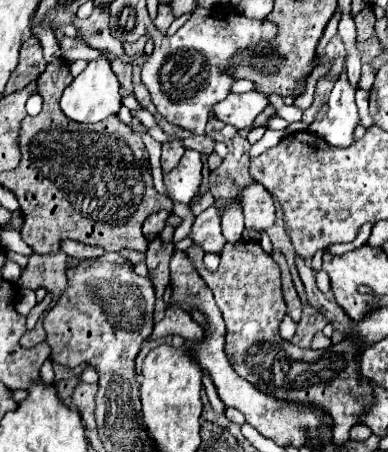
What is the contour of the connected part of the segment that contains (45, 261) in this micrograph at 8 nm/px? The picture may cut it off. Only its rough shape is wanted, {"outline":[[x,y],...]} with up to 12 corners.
{"outline":[[30,254],[22,284],[44,284],[52,298],[66,288],[68,256]]}

